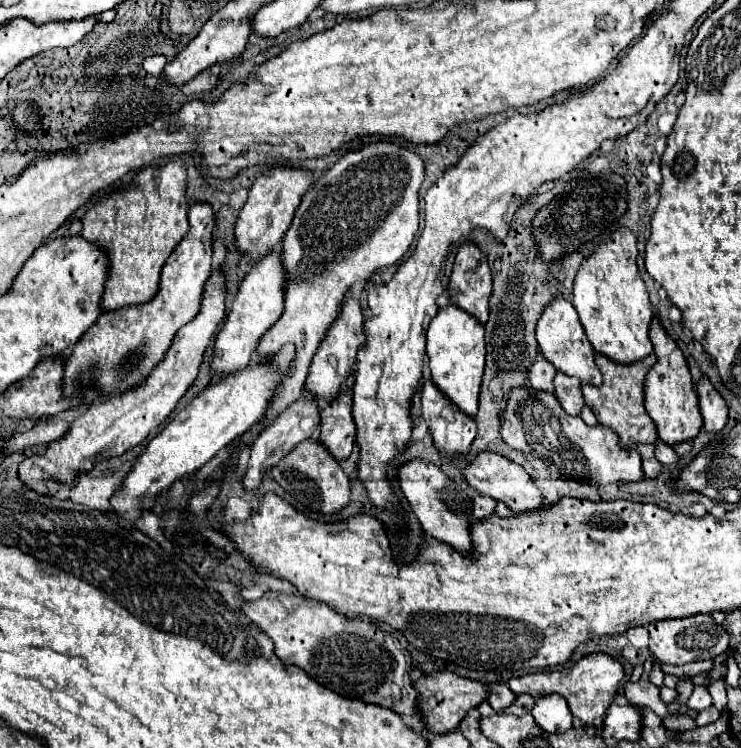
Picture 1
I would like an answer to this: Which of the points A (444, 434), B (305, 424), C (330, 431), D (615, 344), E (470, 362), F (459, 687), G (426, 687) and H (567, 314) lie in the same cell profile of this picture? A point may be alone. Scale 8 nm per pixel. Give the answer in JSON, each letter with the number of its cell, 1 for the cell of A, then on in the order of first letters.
{"A":1,"B":2,"C":3,"D":4,"E":5,"F":6,"G":6,"H":7}

